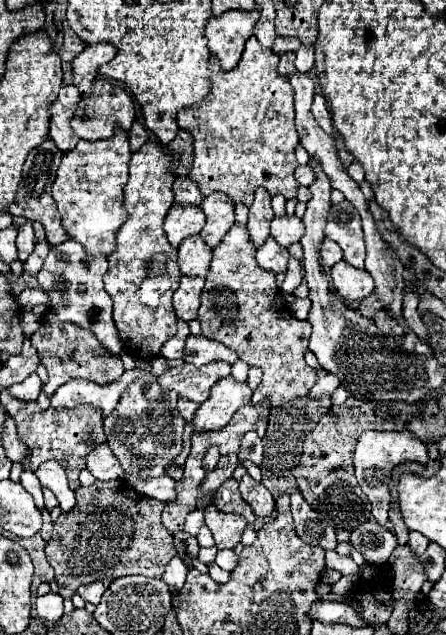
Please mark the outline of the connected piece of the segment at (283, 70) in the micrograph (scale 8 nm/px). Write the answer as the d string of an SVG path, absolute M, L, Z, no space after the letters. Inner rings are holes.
M283 53L281 55L281 61L279 61L279 67L277 67L277 71L281 73L281 75L291 75L293 73L293 69L295 69L295 53Z

